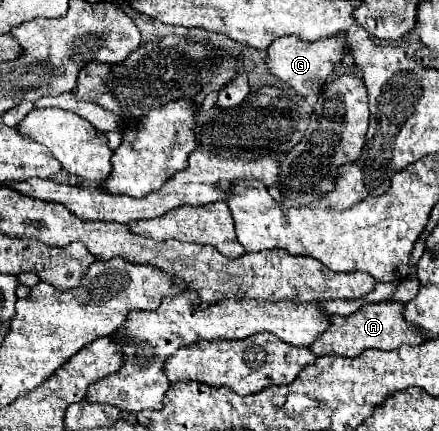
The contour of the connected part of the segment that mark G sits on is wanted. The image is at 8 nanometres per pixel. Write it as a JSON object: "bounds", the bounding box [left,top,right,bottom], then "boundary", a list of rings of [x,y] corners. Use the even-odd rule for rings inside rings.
{"bounds":[267,32,349,98],"boundary":[[[337,32],[333,36],[321,38],[315,42],[299,40],[297,36],[285,36],[285,38],[275,40],[275,44],[271,44],[269,56],[267,56],[267,66],[279,82],[285,82],[287,86],[291,86],[299,96],[313,98],[315,94],[319,94],[319,90],[327,82],[327,76],[333,72],[335,64],[339,64],[343,60],[347,48],[349,48],[349,44],[345,38],[345,32]]]}

